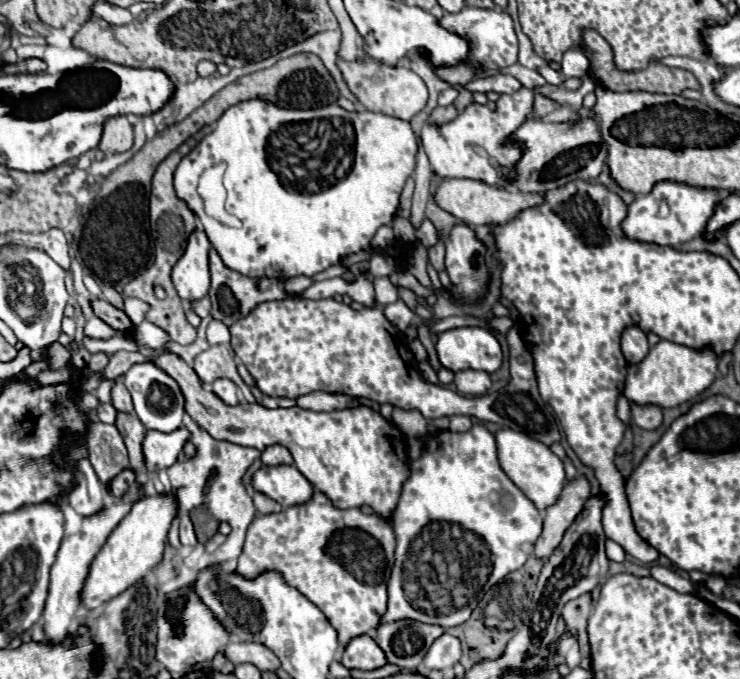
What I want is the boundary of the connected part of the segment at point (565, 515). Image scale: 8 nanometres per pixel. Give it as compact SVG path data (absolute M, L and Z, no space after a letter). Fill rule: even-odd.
M576 476L564 486L558 502L544 510L544 532L536 542L538 558L548 558L556 550L564 532L570 528L572 520L576 520L576 516L582 512L588 498L590 482L586 476Z

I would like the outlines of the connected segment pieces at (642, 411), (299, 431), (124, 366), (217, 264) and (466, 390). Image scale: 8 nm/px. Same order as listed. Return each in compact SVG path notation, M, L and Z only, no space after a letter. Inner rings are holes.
M630 404L630 412L632 412L632 420L646 430L654 430L662 424L662 408L660 406L652 406L652 404Z
M162 352L154 356L152 362L180 384L186 412L212 438L256 450L264 450L272 444L286 446L292 452L294 466L310 484L314 484L316 490L322 490L336 508L360 508L362 504L368 504L382 518L388 518L394 512L402 482L408 476L410 460L402 432L392 422L386 422L378 412L366 406L332 412L312 412L298 406L290 410L270 410L256 402L228 406L214 392L202 388L196 372L178 354Z
M120 350L110 358L106 370L102 372L102 380L116 380L116 378L124 376L124 372L128 372L132 364L138 364L138 362L144 362L144 360L146 358L140 352L124 352L124 350Z
M212 248L210 250L210 276L212 276L212 286L210 286L210 302L212 302L212 318L224 322L226 326L232 326L236 320L248 316L258 304L268 302L268 300L284 300L284 298L300 298L298 294L288 294L284 290L282 280L272 280L272 278L248 278L242 276L240 272L230 270L218 256L218 252Z
M462 370L462 372L456 372L454 384L456 384L456 388L458 388L460 394L466 394L466 396L482 396L492 386L492 380L490 380L490 374L488 372Z

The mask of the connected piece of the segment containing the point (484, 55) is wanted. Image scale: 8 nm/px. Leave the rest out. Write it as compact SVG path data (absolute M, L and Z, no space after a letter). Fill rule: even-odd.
M464 6L456 14L444 14L440 24L446 30L456 32L458 36L466 38L470 42L470 46L472 46L472 50L470 50L472 60L480 62L486 70L504 68L504 66L510 66L510 64L514 64L518 60L518 40L516 40L516 34L514 34L512 18L508 16L506 10L500 10L500 8L484 10L484 8Z

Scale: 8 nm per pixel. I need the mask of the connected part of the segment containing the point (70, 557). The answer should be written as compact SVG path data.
M122 498L114 500L112 506L104 506L104 508L100 508L100 512L86 516L82 520L82 528L80 528L78 536L66 536L62 540L56 562L50 570L50 592L48 592L48 600L46 600L46 608L44 608L44 632L46 632L48 642L56 644L68 636L70 620L72 620L76 608L80 606L80 590L82 590L84 578L88 574L88 566L90 566L92 558L96 556L96 552L102 548L104 540L110 536L110 532L130 512L132 504L134 502L124 502Z

